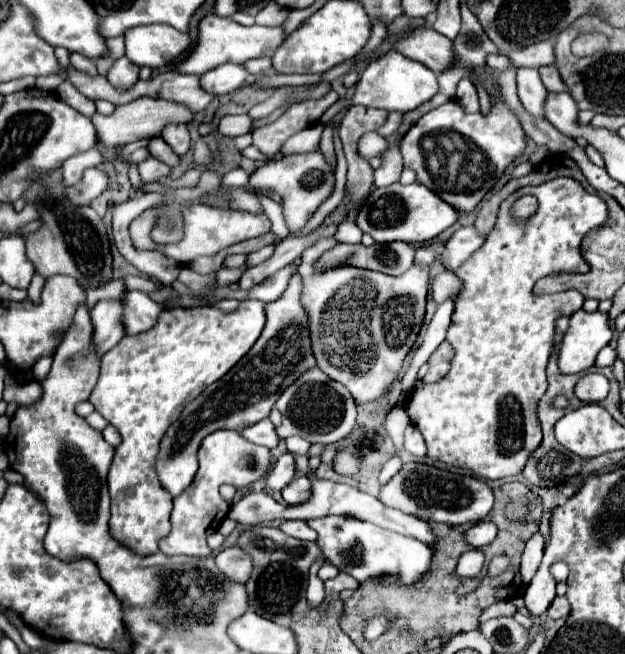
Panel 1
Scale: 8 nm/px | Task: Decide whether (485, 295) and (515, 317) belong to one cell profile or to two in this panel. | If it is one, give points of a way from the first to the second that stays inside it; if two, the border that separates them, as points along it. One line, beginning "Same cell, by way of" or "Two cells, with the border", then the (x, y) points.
Same cell, by way of (497, 307)

